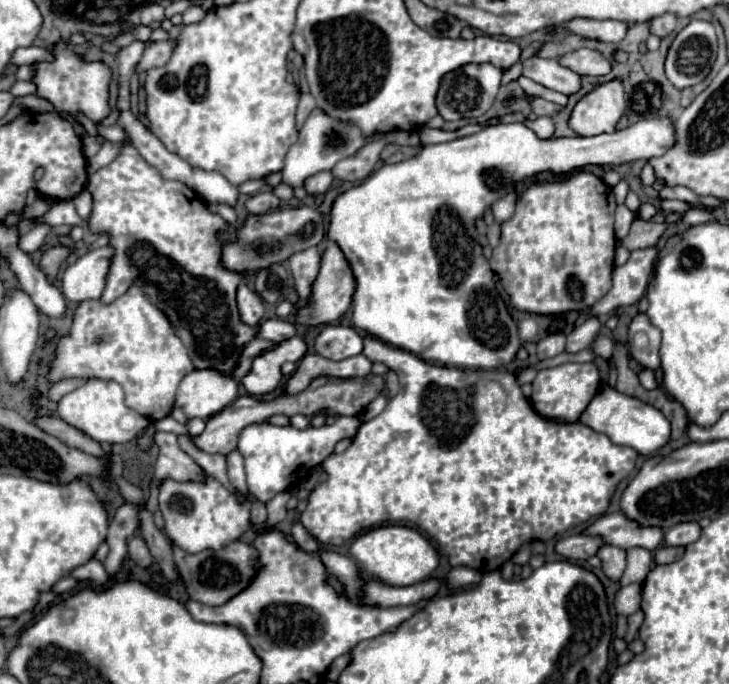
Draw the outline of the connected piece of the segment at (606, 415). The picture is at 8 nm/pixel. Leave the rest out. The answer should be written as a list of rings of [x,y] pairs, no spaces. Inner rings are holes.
[[[603,387],[593,397],[593,401],[585,407],[585,413],[581,413],[579,423],[589,425],[597,433],[605,433],[617,445],[633,447],[641,455],[651,455],[657,449],[661,449],[663,445],[667,445],[669,433],[671,433],[669,421],[663,417],[661,411],[653,409],[651,405],[647,405],[635,397],[623,395],[613,387]]]

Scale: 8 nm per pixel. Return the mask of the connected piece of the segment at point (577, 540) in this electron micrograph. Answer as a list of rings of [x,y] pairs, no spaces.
[[[573,535],[573,537],[565,537],[565,539],[559,539],[557,545],[555,545],[555,553],[565,557],[565,559],[571,559],[571,561],[585,561],[587,557],[595,555],[597,549],[601,547],[601,539],[597,537],[589,537],[589,535]]]

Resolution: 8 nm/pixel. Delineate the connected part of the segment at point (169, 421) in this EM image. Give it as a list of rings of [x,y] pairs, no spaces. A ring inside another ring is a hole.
[[[171,415],[156,421],[155,426],[157,430],[164,431],[164,432],[174,432],[177,435],[186,435],[190,436],[188,433],[185,425],[176,421]]]

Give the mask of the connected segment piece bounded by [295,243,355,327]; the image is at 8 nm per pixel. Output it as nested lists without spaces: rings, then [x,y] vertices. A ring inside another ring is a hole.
[[[329,243],[327,249],[325,249],[325,253],[323,253],[323,259],[321,259],[319,275],[317,275],[317,279],[311,285],[309,301],[307,301],[305,307],[299,307],[295,311],[295,325],[313,325],[313,327],[319,327],[319,325],[327,325],[327,323],[337,321],[349,309],[353,291],[355,291],[355,281],[353,281],[351,267],[345,261],[341,249],[335,243]]]

